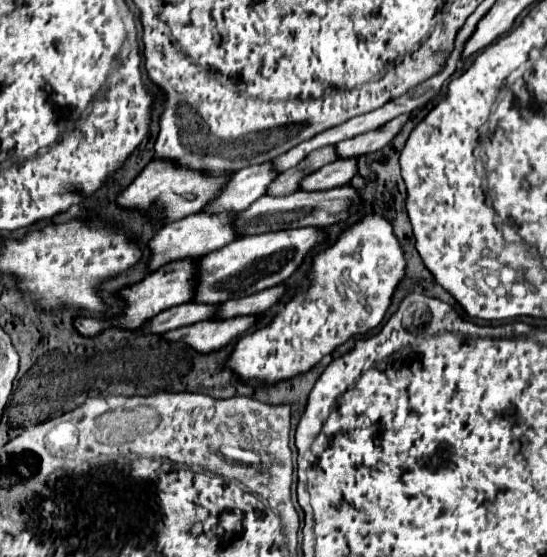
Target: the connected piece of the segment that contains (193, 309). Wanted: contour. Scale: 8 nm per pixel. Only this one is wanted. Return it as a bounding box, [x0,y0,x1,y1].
[150,303,216,335]

